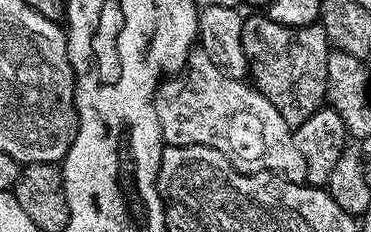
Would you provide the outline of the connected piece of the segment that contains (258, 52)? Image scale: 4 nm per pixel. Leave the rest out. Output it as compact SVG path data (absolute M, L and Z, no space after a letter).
M248 16L242 24L242 48L246 52L251 85L262 96L266 96L274 108L278 108L288 126L295 128L306 124L306 120L310 120L310 116L314 116L314 112L325 105L328 97L326 64L330 43L323 25L287 26L267 16Z

